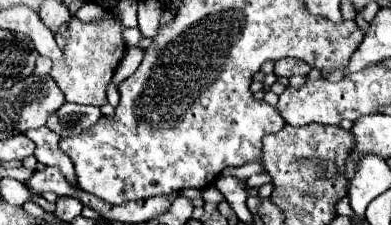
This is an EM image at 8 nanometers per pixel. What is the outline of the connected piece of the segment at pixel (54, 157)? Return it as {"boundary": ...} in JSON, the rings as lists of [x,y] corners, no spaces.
{"boundary":[[[47,126],[43,128],[37,128],[37,130],[29,130],[25,132],[35,144],[35,158],[45,164],[45,166],[55,166],[61,170],[61,174],[67,178],[67,182],[71,186],[77,188],[77,176],[75,176],[75,168],[73,168],[73,162],[71,158],[59,148],[59,140],[61,136],[53,134]]]}

